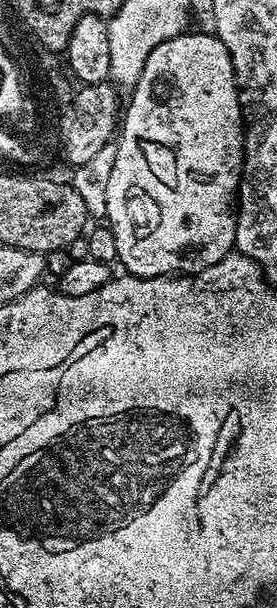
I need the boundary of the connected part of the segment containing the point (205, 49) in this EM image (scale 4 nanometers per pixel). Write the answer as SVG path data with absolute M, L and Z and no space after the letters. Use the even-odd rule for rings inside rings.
M184 32L165 44L157 44L145 60L145 68L130 91L131 103L126 103L121 118L121 129L117 134L117 160L113 160L113 172L109 176L109 196L107 197L106 221L116 240L118 265L123 265L128 275L136 278L166 278L168 276L190 276L200 274L205 268L220 262L226 254L235 250L235 215L239 179L243 177L243 136L245 127L239 109L239 92L235 85L235 73L225 44L214 34Z

